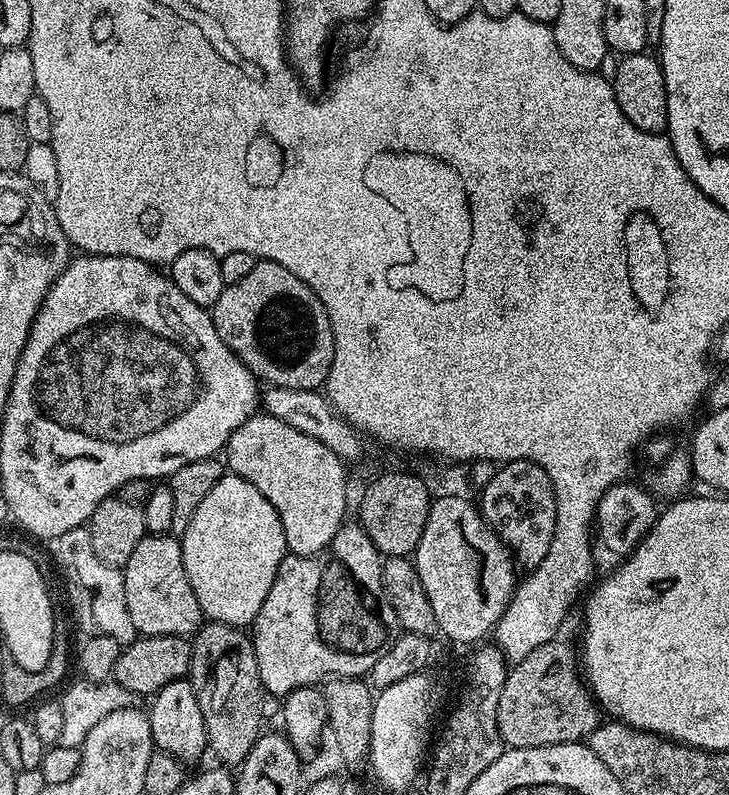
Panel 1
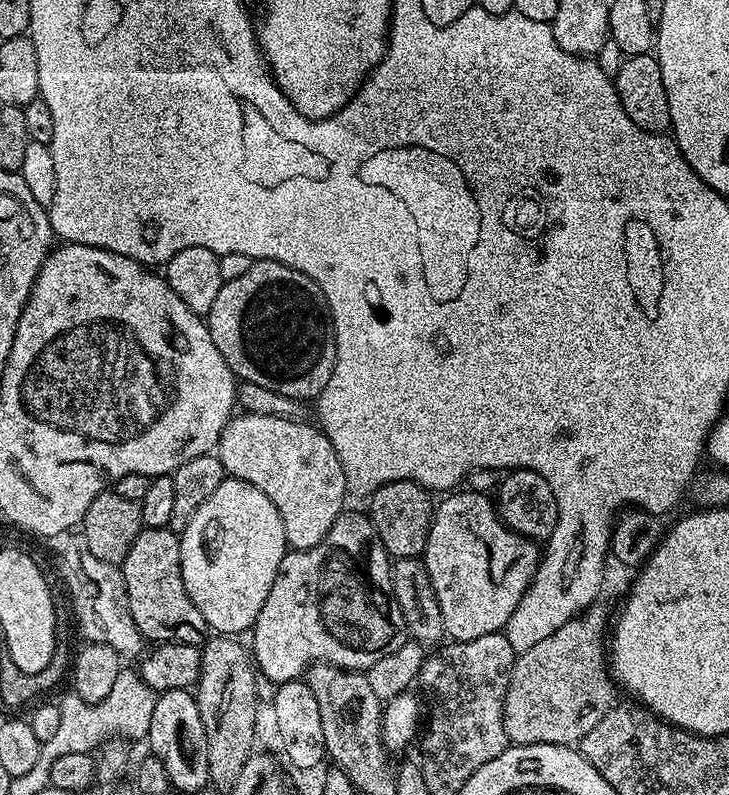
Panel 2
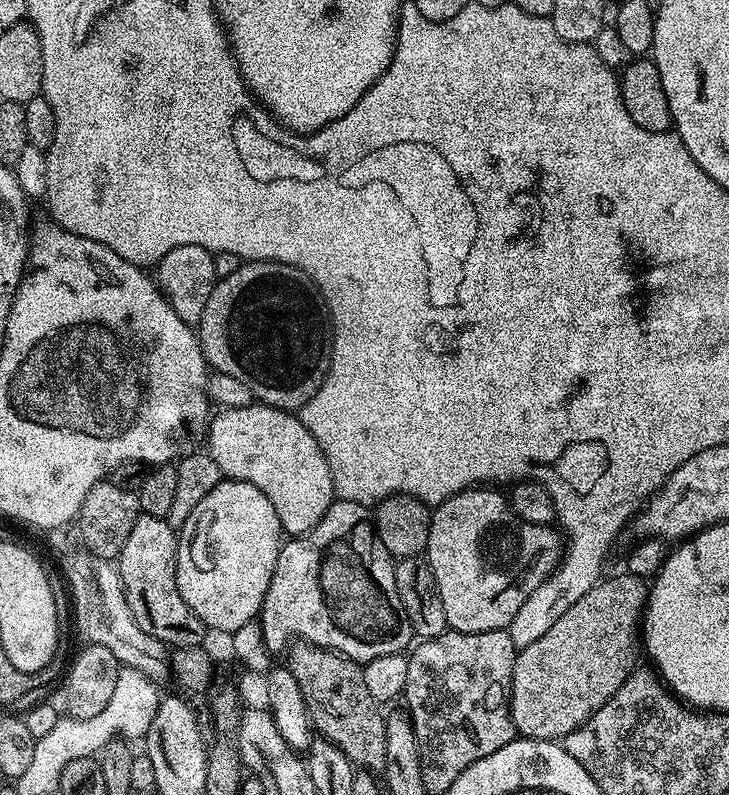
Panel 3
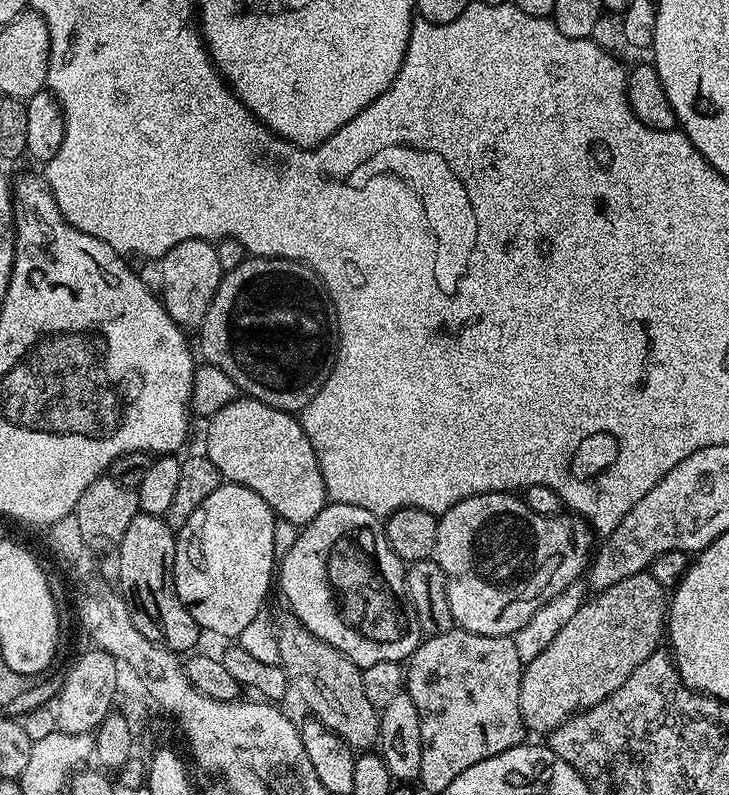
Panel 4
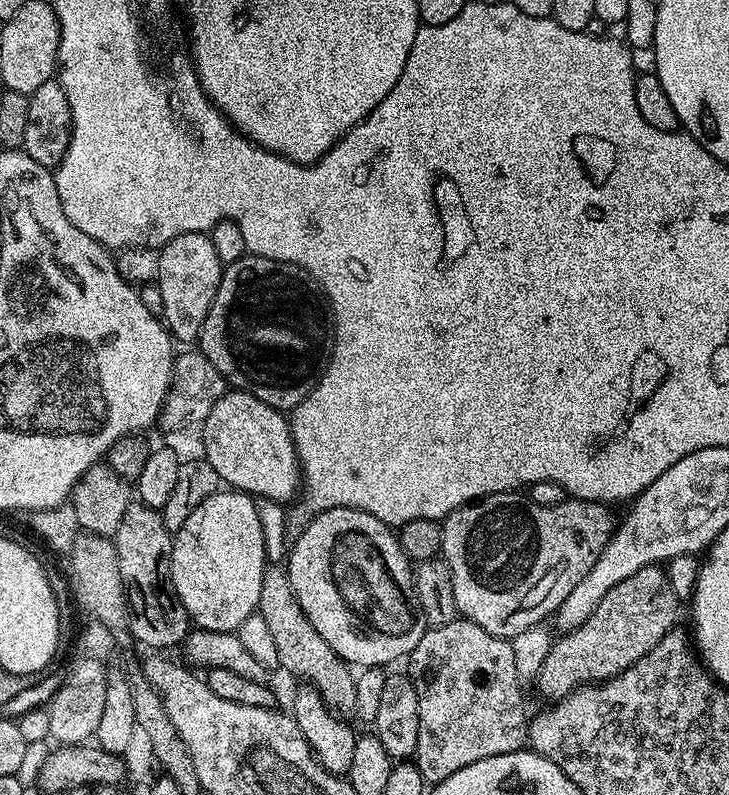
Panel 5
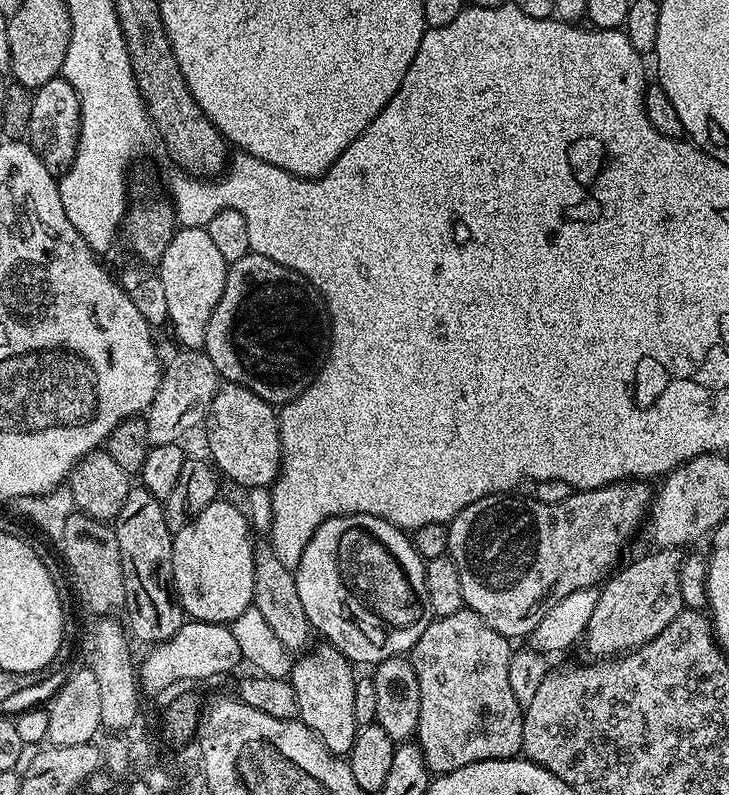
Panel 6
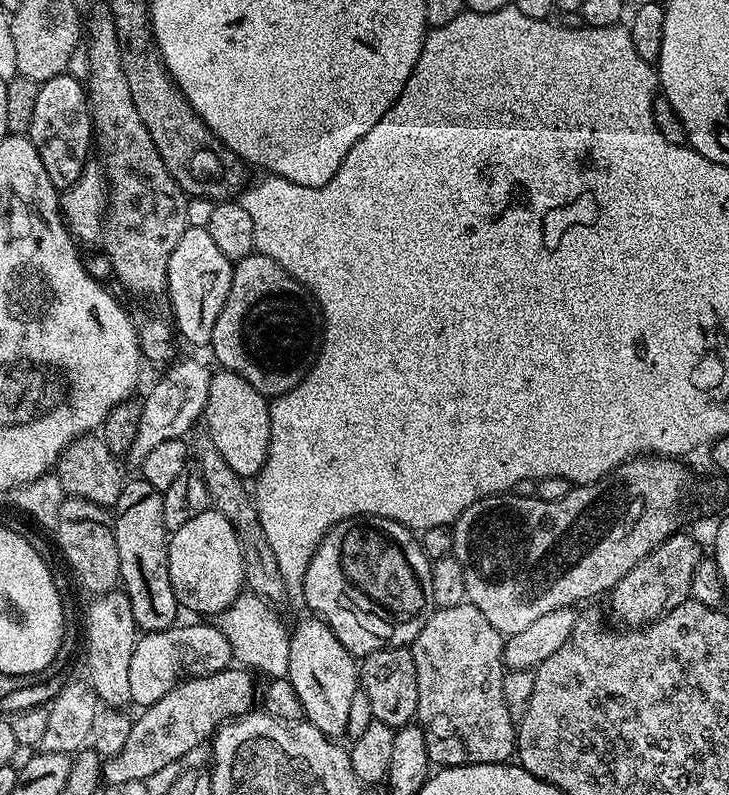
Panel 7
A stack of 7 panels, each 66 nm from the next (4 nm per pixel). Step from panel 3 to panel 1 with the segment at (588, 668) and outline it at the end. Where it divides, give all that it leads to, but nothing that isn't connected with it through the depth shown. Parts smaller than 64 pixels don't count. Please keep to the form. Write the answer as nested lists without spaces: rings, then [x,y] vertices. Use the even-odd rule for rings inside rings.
[[[562,641],[546,642],[509,667],[502,698],[498,698],[498,734],[508,748],[575,744],[591,736],[601,723],[598,705],[578,667],[577,649]]]

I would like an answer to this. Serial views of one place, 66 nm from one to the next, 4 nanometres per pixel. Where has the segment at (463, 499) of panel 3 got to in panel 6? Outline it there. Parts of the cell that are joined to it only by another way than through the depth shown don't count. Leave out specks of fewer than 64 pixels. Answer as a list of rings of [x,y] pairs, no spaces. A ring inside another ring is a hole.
[[[637,478],[633,481],[622,480],[614,484],[608,484],[604,488],[595,488],[585,492],[576,490],[573,491],[570,498],[566,498],[566,502],[554,502],[553,504],[547,504],[535,498],[523,500],[522,497],[516,496],[517,494],[501,494],[487,496],[470,506],[466,506],[448,524],[448,555],[458,566],[458,578],[462,578],[462,598],[465,605],[471,608],[473,612],[477,612],[490,627],[498,630],[498,634],[509,638],[515,638],[515,636],[527,637],[536,629],[538,622],[542,622],[542,618],[550,610],[550,606],[562,602],[562,598],[566,598],[566,594],[574,594],[574,590],[597,587],[621,563],[620,555],[623,554],[624,547],[631,542],[636,527],[639,524],[641,527],[645,523],[646,513],[654,499],[653,489],[651,487],[648,489],[644,484],[647,483],[643,479]]]

